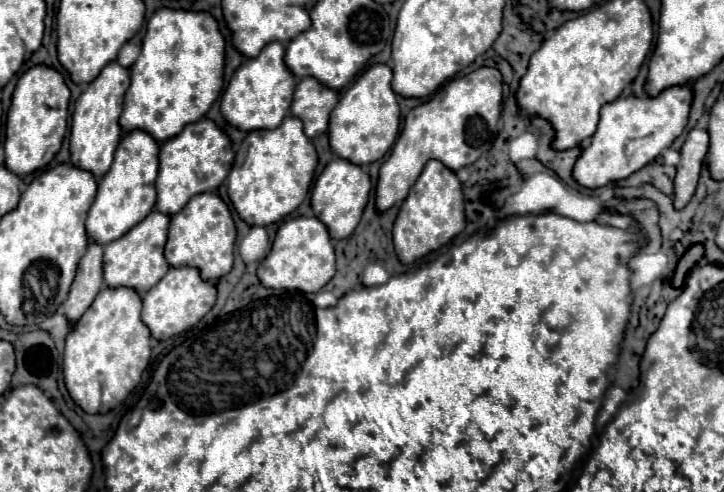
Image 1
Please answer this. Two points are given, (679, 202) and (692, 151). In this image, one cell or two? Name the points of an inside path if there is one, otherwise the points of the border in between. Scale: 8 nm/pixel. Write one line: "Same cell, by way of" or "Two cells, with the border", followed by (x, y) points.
Same cell, by way of (691, 176)

